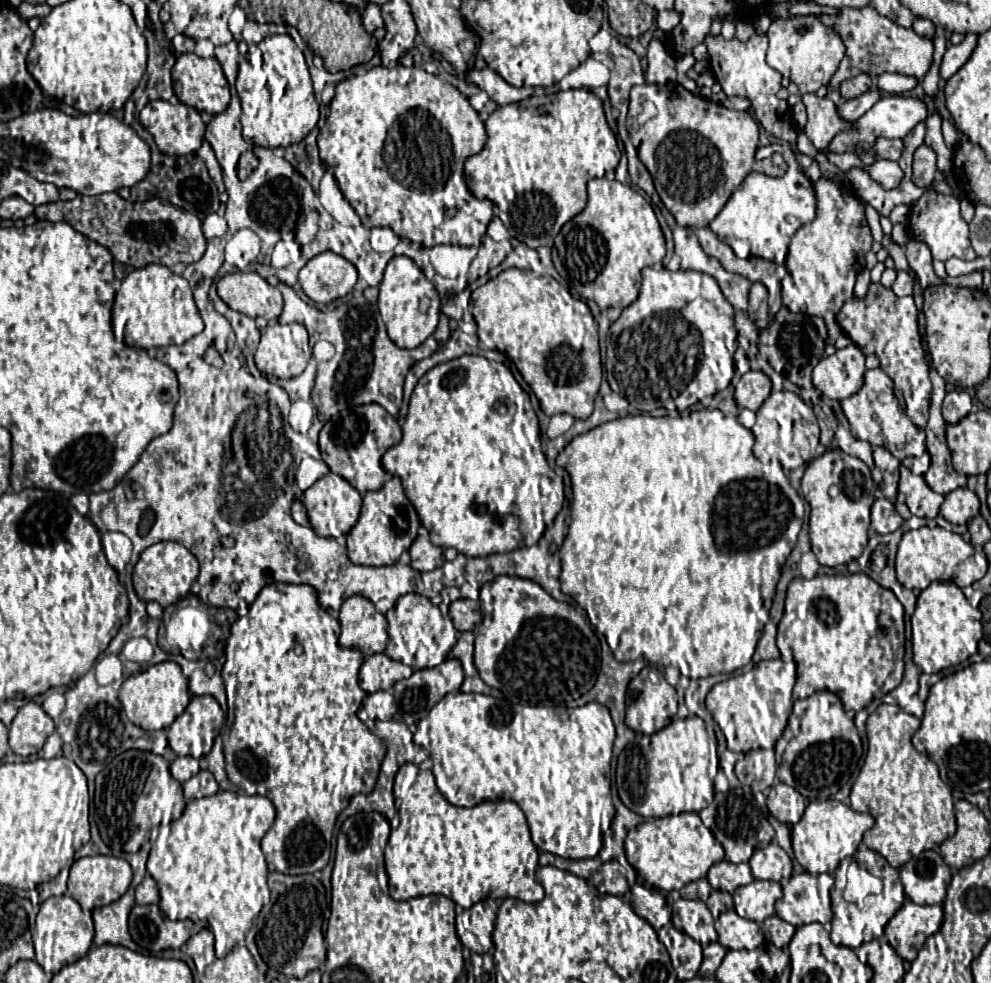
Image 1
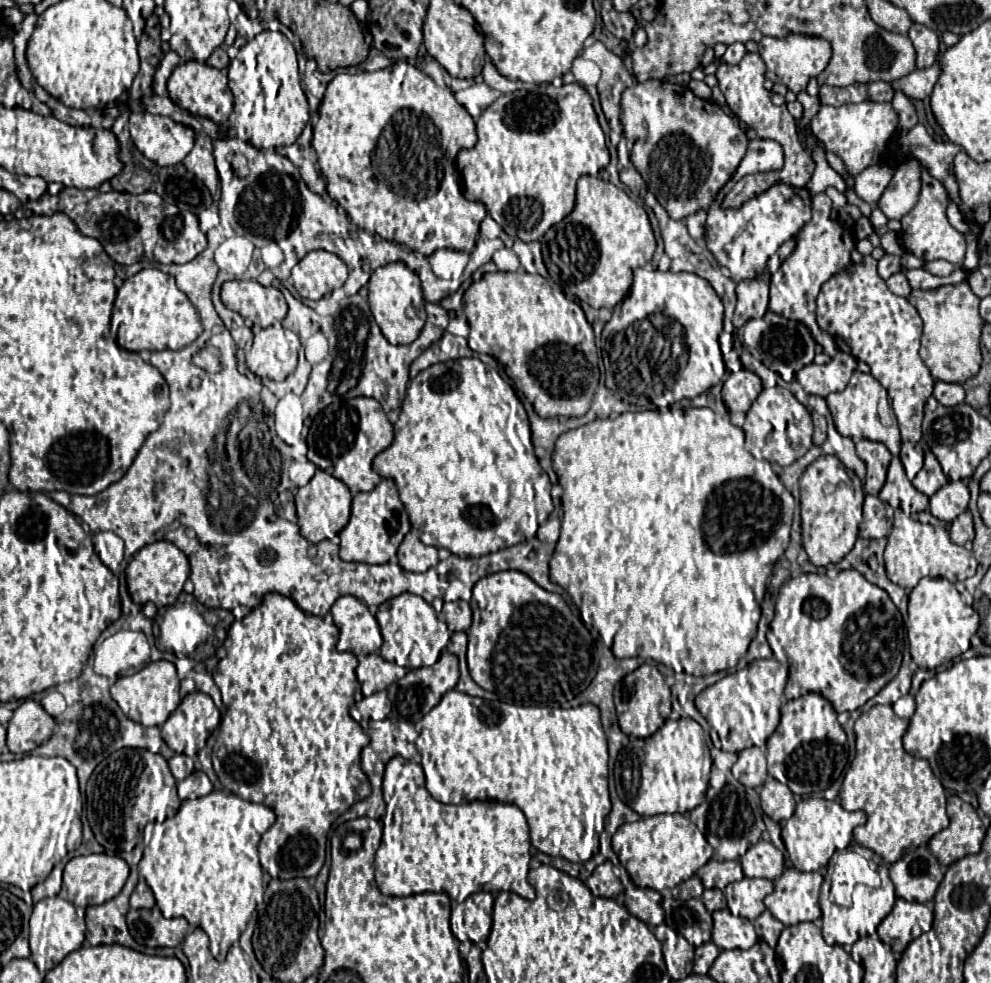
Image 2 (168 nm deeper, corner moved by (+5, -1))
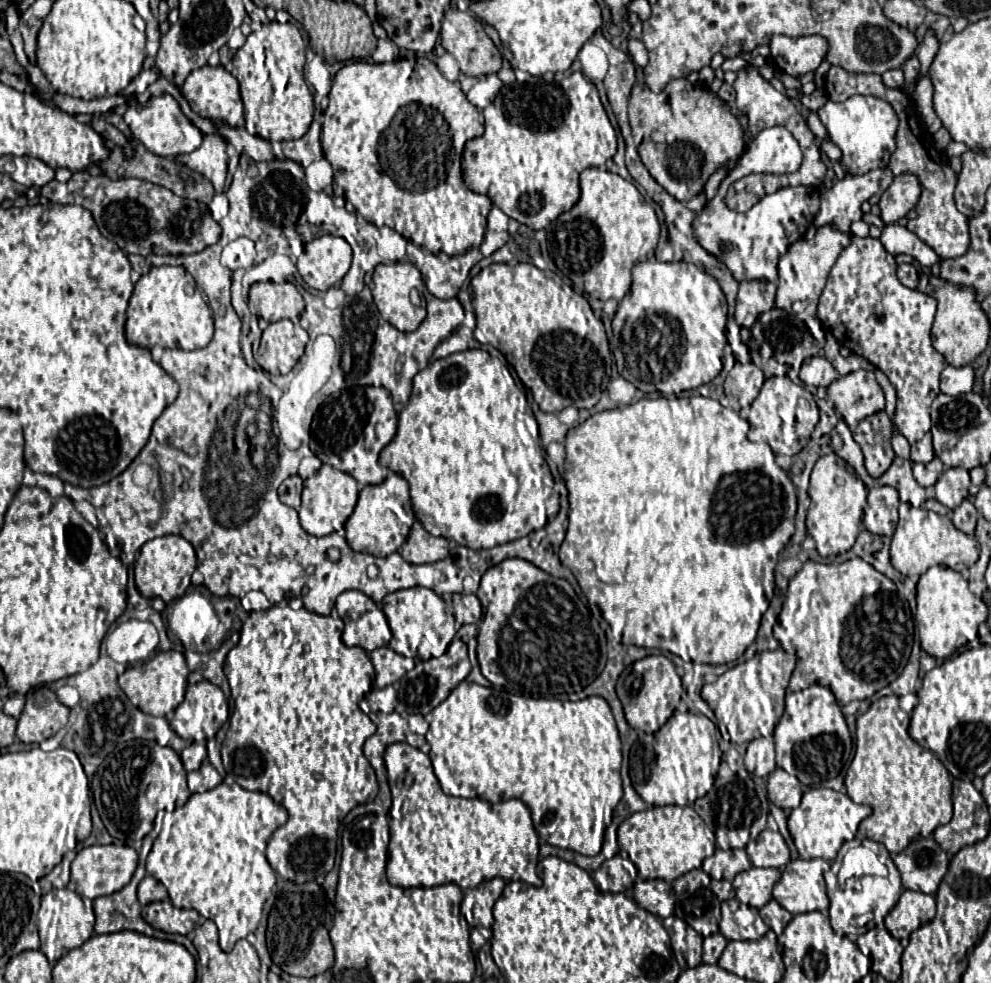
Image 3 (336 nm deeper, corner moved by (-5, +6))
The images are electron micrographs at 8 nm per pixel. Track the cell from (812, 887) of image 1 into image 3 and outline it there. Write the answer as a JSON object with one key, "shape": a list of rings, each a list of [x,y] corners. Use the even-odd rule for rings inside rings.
{"shape":[[[791,860],[773,888],[773,898],[791,914],[827,910],[829,898],[823,880],[827,870],[825,860]]]}

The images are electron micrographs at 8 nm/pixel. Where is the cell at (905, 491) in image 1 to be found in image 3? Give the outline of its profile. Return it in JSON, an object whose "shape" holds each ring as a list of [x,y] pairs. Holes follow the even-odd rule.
{"shape":[[[895,457],[891,468],[879,478],[879,484],[881,486],[895,487],[899,493],[900,501],[907,502],[911,506],[919,508],[927,500],[925,488],[921,484],[917,484],[917,480],[913,478],[911,460],[903,460],[903,458]]]}

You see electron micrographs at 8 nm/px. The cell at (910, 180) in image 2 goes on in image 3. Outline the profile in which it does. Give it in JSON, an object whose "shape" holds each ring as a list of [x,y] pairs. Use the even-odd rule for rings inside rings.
{"shape":[[[899,174],[879,200],[883,222],[891,224],[915,208],[921,196],[921,184],[915,174]]]}

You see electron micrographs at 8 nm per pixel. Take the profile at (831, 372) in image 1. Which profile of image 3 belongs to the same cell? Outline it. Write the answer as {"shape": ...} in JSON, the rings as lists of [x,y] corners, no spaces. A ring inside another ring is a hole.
{"shape":[[[813,356],[803,362],[799,378],[809,384],[809,386],[829,386],[831,382],[839,380],[843,374],[835,370],[835,366],[823,358],[823,356]]]}

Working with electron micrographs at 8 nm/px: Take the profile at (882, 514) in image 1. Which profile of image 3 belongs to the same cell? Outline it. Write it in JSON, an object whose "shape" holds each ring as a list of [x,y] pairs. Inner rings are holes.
{"shape":[[[891,486],[871,488],[863,516],[865,528],[871,534],[893,536],[897,526],[897,508],[899,508],[899,494],[895,488]]]}

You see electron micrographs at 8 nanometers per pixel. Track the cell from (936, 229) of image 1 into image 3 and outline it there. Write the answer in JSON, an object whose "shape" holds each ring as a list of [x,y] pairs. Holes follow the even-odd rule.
{"shape":[[[841,72],[841,74],[845,74],[843,82],[835,82],[835,86],[831,84],[831,88],[827,88],[827,78],[825,78],[825,90],[829,94],[829,100],[843,102],[843,100],[847,100],[849,96],[855,96],[855,94],[871,94],[871,96],[877,96],[877,98],[887,98],[887,102],[893,106],[893,110],[899,116],[899,130],[897,130],[897,138],[895,138],[897,140],[897,148],[891,154],[889,168],[893,170],[895,176],[897,174],[903,174],[903,172],[915,174],[921,180],[921,186],[923,186],[921,200],[919,200],[919,204],[915,208],[917,218],[907,222],[907,230],[911,230],[913,234],[917,234],[943,260],[945,258],[963,256],[963,252],[967,252],[967,248],[969,248],[971,236],[969,236],[969,222],[955,208],[955,200],[953,200],[953,192],[955,192],[955,184],[957,184],[957,174],[951,170],[949,162],[945,166],[945,162],[943,162],[941,156],[935,156],[933,158],[933,152],[937,154],[935,144],[925,140],[925,134],[923,134],[919,122],[915,120],[915,110],[913,110],[911,98],[907,94],[903,94],[903,90],[885,88],[885,84],[881,82],[881,76],[879,74],[847,74],[847,72]],[[833,90],[837,90],[835,92],[835,98],[833,98]],[[947,220],[951,220],[951,224],[955,224],[955,228],[943,228]]]}

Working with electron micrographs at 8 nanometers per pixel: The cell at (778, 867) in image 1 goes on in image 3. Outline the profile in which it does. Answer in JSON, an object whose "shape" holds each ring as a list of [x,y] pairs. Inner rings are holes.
{"shape":[[[763,830],[745,848],[753,866],[759,868],[785,868],[789,864],[789,848],[779,832]]]}

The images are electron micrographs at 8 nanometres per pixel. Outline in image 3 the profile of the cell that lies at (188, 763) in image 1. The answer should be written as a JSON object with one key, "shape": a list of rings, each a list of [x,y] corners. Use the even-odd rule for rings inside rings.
{"shape":[[[193,742],[181,752],[181,760],[183,760],[183,766],[187,772],[199,770],[199,766],[203,764],[205,758],[207,758],[207,748],[203,742]]]}

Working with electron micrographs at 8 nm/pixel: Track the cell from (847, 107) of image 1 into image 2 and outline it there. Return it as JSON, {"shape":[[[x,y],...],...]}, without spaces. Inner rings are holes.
{"shape":[[[877,81],[877,83],[869,85],[869,95],[873,101],[889,101],[889,99],[893,99],[893,87],[889,83]]]}

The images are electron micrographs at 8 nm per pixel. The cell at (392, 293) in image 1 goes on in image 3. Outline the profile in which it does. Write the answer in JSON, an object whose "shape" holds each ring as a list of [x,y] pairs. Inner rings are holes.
{"shape":[[[379,264],[373,274],[373,300],[379,308],[379,314],[393,324],[401,332],[413,332],[419,328],[419,324],[425,320],[425,282],[421,278],[421,272],[413,264]],[[413,294],[419,296],[419,302],[413,302]]]}

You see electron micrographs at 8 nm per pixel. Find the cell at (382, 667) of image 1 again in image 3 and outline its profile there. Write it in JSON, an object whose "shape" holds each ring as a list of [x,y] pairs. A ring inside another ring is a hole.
{"shape":[[[383,646],[371,652],[371,662],[375,670],[374,688],[382,689],[393,682],[397,682],[399,678],[403,678],[415,667],[413,658],[405,657],[397,652],[393,652],[391,648]]]}

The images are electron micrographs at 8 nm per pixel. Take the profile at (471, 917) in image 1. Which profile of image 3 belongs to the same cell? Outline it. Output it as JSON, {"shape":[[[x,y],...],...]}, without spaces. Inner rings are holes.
{"shape":[[[501,878],[485,880],[477,888],[468,889],[460,905],[461,914],[465,917],[470,929],[493,926],[493,904],[501,896],[505,882]]]}

